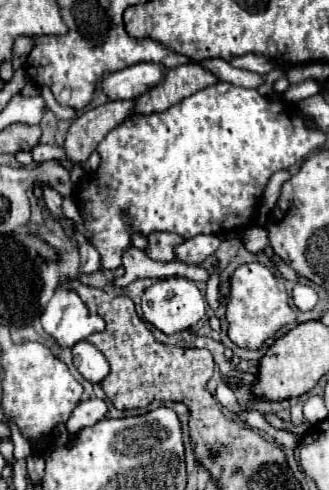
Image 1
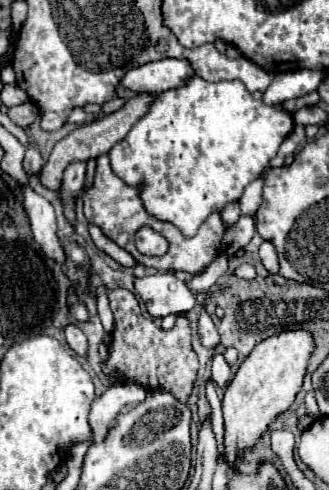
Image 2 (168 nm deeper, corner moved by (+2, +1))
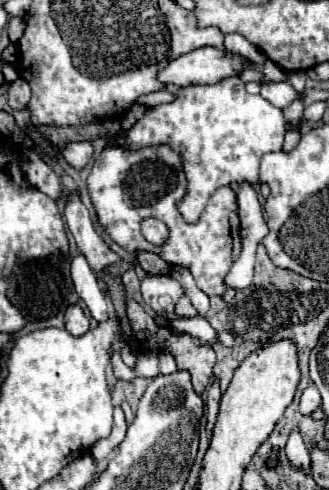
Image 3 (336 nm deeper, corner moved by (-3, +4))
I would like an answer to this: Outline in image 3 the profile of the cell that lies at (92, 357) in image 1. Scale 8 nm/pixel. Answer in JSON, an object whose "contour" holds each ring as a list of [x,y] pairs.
{"contour":[[[78,305],[68,307],[66,317],[64,317],[64,323],[66,323],[66,329],[68,329],[74,337],[80,337],[80,335],[84,335],[84,333],[90,329],[88,317],[84,315],[84,311],[82,311]]]}

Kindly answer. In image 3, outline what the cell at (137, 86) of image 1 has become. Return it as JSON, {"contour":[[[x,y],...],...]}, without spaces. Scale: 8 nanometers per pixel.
{"contour":[[[200,47],[170,61],[170,65],[158,73],[158,81],[168,87],[218,83],[242,71],[244,65],[246,61],[240,55],[224,53],[214,47]]]}

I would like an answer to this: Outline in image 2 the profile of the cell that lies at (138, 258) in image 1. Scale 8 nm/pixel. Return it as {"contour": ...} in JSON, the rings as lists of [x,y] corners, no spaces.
{"contour":[[[100,285],[96,288],[97,314],[105,332],[111,333],[114,329],[114,317],[109,306],[109,300],[106,293],[106,286]]]}

